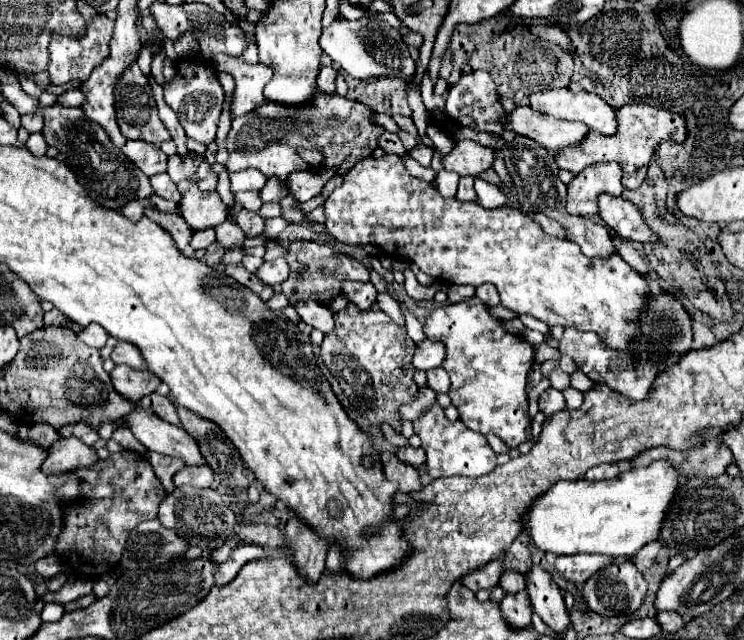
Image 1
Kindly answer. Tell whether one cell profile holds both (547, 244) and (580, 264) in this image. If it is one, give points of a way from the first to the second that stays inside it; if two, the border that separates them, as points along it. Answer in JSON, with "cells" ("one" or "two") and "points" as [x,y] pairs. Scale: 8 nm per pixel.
{"cells":"one","points":[[554,263]]}

